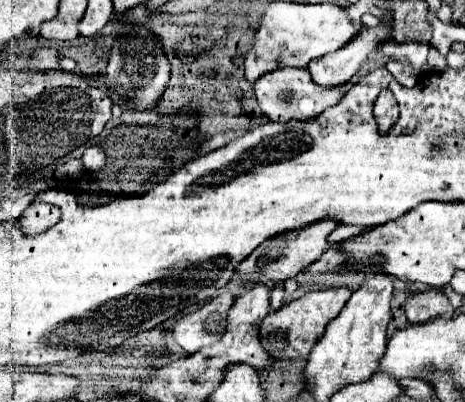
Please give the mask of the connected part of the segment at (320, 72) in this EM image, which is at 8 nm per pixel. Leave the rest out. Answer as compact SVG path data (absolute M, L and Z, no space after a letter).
M382 19L378 27L366 27L352 43L344 45L342 51L332 55L324 55L324 59L316 59L308 65L312 81L320 87L338 87L346 85L354 73L358 73L360 65L366 61L370 53L374 53L382 41L390 39L388 35L388 19Z

